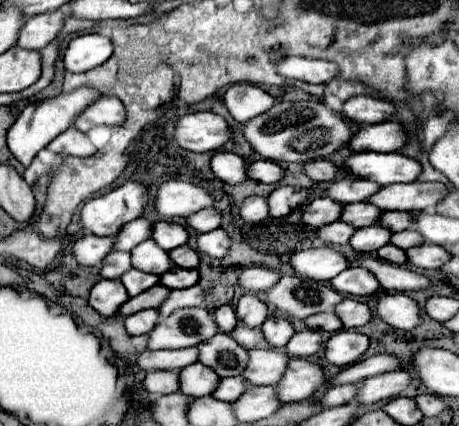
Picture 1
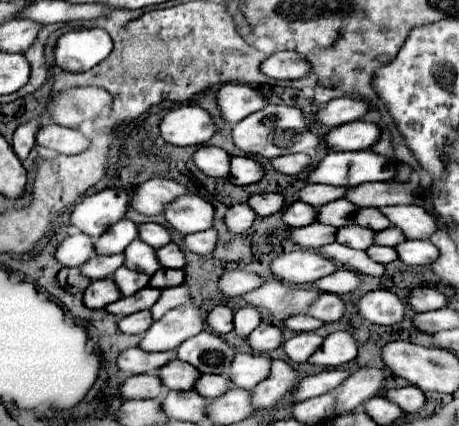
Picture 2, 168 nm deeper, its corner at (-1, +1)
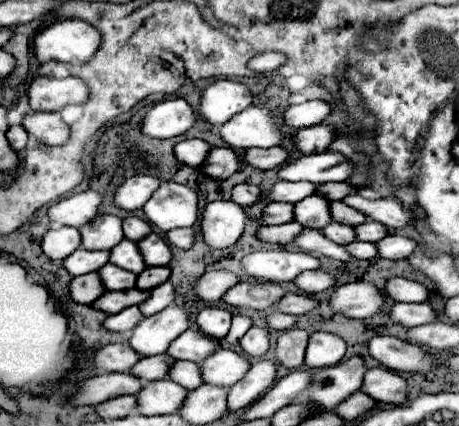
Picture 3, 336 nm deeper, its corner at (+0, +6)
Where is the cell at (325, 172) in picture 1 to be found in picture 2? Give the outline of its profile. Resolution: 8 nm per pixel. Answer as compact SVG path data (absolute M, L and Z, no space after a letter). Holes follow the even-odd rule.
M295 153L295 155L283 155L283 157L275 157L271 159L273 167L279 171L279 173L285 173L285 175L299 175L301 171L305 171L307 167L311 167L313 159L305 153Z

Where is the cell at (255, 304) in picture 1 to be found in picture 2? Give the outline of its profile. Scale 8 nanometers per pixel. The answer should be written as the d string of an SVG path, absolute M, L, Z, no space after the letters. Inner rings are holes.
M251 305L237 309L237 313L235 313L235 333L237 335L247 337L259 323L261 323L259 309L255 309Z

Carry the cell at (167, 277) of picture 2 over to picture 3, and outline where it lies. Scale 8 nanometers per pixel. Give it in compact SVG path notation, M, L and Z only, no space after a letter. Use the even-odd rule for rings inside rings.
M158 266L158 268L146 268L138 280L136 280L136 288L140 290L152 290L156 288L158 284L166 282L170 276L170 268L168 266Z

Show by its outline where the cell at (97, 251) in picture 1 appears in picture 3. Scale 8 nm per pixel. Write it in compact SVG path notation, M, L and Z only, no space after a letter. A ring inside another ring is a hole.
M62 226L58 230L48 230L42 238L42 250L52 260L64 260L70 252L80 248L80 234L76 228Z

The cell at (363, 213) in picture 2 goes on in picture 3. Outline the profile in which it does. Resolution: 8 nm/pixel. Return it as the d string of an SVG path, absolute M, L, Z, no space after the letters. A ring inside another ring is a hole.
M330 202L330 216L334 222L340 224L350 224L350 226L358 226L362 222L366 222L366 216L342 202Z

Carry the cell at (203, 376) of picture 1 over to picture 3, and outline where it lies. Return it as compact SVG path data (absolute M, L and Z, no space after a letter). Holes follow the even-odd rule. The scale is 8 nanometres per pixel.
M158 354L158 356L150 356L150 358L138 360L138 364L134 364L130 374L138 376L142 382L162 380L162 378L166 378L168 368L172 364L174 364L174 358L170 358L168 354Z

